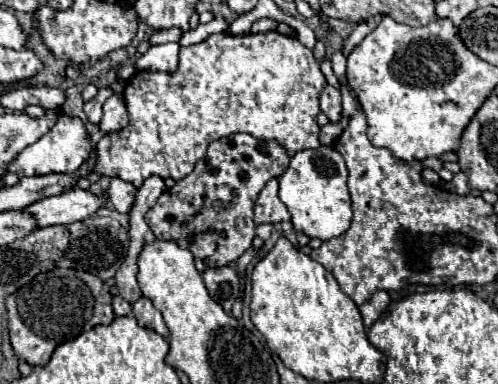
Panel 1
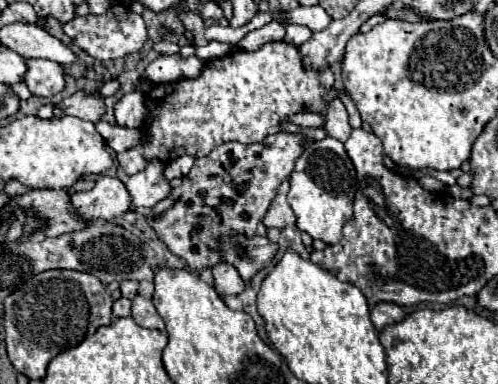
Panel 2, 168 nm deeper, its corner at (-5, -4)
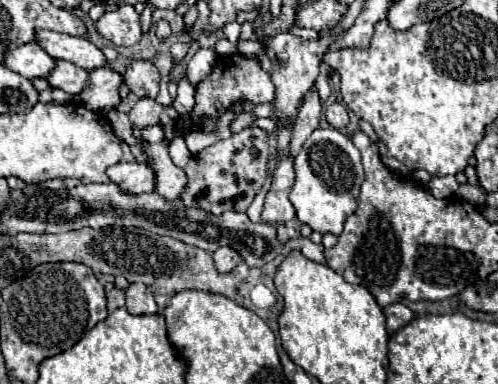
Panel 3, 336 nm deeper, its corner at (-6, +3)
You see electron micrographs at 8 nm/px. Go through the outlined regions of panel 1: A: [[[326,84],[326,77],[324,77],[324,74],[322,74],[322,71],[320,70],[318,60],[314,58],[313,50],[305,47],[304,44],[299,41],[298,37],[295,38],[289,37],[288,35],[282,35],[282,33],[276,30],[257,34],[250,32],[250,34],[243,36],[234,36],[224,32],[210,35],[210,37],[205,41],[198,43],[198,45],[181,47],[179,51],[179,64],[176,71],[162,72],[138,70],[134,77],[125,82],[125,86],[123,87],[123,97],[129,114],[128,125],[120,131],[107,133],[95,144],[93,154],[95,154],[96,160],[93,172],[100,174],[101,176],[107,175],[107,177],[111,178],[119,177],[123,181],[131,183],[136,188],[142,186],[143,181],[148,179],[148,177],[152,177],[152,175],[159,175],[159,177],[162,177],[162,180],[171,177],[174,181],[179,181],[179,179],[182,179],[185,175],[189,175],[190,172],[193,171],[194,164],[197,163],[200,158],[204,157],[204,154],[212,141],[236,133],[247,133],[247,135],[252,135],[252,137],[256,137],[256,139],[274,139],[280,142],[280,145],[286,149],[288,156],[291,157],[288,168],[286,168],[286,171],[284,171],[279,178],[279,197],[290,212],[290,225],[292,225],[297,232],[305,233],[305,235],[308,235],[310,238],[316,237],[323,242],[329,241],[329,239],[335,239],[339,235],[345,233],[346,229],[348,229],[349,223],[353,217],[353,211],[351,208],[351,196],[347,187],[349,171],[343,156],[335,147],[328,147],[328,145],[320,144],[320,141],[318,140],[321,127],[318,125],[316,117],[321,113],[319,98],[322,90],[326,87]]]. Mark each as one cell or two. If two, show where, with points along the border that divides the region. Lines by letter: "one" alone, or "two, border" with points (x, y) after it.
A: two, border (320, 145), (300, 150), (291, 157)

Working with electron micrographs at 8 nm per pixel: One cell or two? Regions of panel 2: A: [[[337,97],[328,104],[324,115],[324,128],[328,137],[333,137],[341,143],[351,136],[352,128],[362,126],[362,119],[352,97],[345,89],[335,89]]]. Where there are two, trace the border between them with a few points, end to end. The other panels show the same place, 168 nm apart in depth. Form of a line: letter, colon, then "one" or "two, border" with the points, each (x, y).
A: two, border (336, 97), (341, 100), (346, 108), (348, 123), (351, 128)

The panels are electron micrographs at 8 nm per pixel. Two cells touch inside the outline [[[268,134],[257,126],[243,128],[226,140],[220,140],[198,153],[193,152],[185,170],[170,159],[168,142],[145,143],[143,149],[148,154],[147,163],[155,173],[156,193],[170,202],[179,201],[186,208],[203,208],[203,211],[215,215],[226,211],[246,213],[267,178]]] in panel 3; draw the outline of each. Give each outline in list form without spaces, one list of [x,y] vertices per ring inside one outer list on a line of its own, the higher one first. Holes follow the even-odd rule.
[[[250,126],[198,153],[193,152],[185,168],[187,188],[179,202],[186,208],[203,208],[215,215],[226,211],[246,213],[267,178],[268,134],[260,127]]]
[[[145,143],[143,149],[148,154],[147,163],[150,163],[155,173],[155,191],[160,196],[170,200],[179,201],[179,197],[187,188],[185,170],[172,162],[168,155],[169,143]]]

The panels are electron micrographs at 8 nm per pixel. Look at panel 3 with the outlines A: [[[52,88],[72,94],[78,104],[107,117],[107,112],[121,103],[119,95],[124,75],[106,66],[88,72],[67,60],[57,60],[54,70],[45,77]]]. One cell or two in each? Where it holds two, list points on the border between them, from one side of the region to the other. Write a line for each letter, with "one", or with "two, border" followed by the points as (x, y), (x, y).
A: two, border (89, 72), (87, 86), (76, 97)

